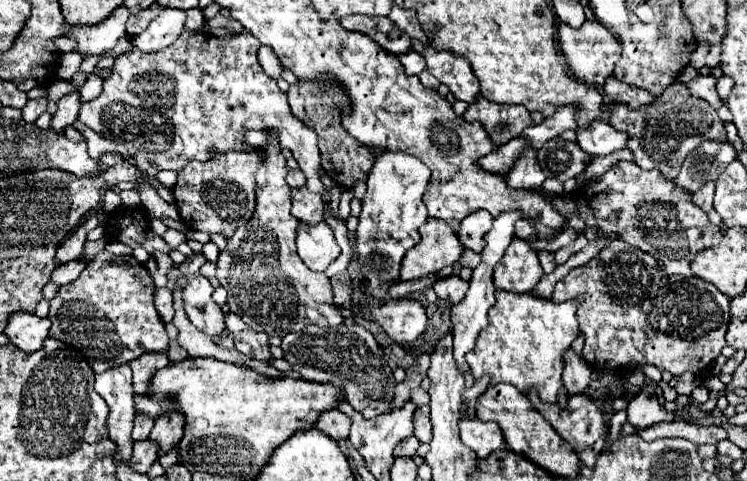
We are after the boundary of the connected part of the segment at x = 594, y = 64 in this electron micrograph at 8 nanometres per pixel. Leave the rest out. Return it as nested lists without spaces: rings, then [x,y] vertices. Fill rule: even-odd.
[[[585,21],[579,29],[571,29],[569,25],[557,23],[557,31],[559,31],[559,45],[567,57],[571,73],[589,85],[603,85],[605,79],[613,73],[615,63],[619,61],[623,49],[623,45],[619,45],[619,39],[611,35],[599,21]]]

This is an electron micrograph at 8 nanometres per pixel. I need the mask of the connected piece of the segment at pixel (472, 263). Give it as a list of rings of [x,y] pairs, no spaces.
[[[465,249],[460,260],[459,266],[461,267],[471,267],[474,269],[481,262],[481,255],[479,253],[475,253],[469,249]]]

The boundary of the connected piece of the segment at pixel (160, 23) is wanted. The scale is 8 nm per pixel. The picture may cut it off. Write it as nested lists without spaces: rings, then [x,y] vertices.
[[[165,7],[157,19],[151,21],[151,25],[137,37],[133,37],[133,45],[139,51],[159,51],[171,45],[179,37],[185,25],[185,13],[179,9]]]

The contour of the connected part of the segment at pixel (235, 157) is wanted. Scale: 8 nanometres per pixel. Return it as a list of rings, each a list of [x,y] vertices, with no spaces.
[[[227,151],[223,155],[213,155],[209,161],[201,163],[201,161],[189,161],[181,171],[179,171],[179,179],[173,187],[173,195],[175,195],[175,205],[179,209],[179,215],[185,223],[187,229],[193,231],[205,231],[205,233],[221,233],[225,237],[231,237],[231,233],[235,233],[237,227],[241,227],[241,223],[247,223],[251,219],[251,211],[255,211],[255,191],[257,185],[255,181],[255,173],[261,165],[261,159],[255,151]]]

